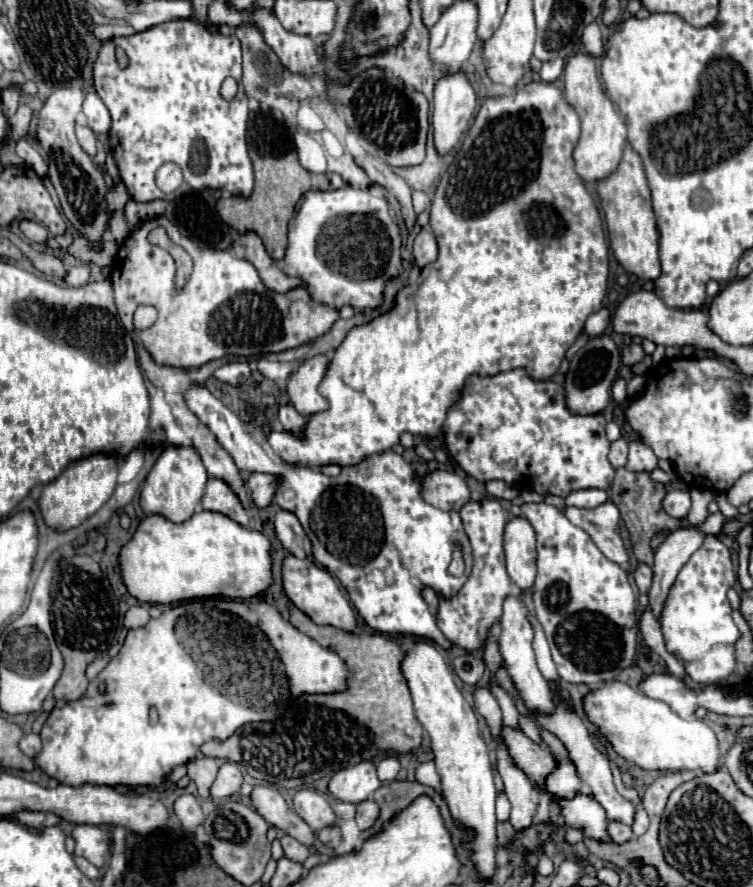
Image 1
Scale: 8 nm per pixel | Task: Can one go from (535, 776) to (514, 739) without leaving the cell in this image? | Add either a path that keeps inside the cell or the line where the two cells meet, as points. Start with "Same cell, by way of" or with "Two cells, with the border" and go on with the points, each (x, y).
Same cell, by way of (526, 759)

